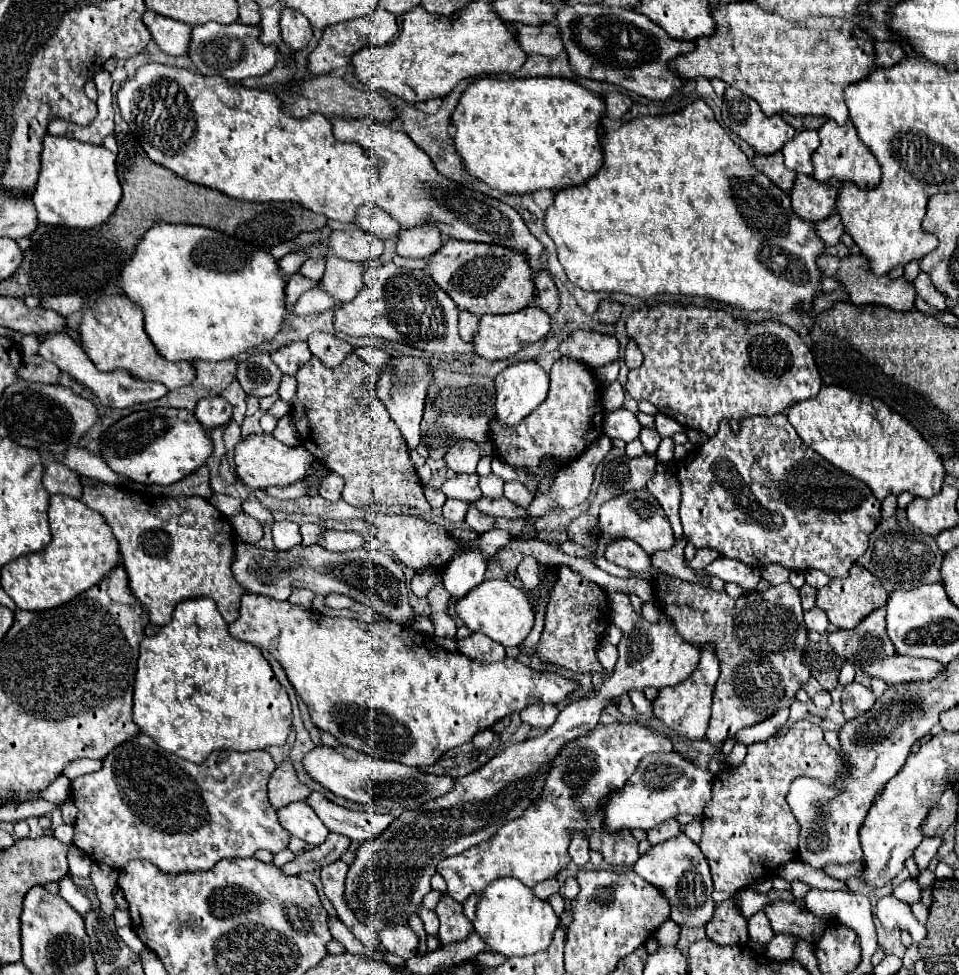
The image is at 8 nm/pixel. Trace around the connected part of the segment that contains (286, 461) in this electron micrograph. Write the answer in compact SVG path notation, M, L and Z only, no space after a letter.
M247 435L235 447L235 473L241 483L251 489L267 489L271 485L291 485L305 477L307 467L315 461L305 447L287 447L271 435Z

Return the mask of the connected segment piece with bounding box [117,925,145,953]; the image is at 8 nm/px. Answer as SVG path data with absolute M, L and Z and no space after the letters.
M131 925L117 928L117 932L120 938L123 939L124 943L135 953L140 953L145 948L145 945L139 939L136 932L134 932L134 928Z

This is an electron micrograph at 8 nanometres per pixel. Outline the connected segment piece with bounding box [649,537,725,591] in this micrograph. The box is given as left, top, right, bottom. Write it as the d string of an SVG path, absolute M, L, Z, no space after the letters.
M681 537L671 549L667 551L657 551L653 555L649 555L651 559L651 565L661 569L663 573L671 575L671 577L677 577L681 581L687 581L687 583L701 583L705 587L711 587L715 591L723 591L725 589L725 581L717 579L717 577L709 577L707 573L701 573L701 571L693 571L691 567L687 567L685 559L683 559L683 549L687 545L687 539Z

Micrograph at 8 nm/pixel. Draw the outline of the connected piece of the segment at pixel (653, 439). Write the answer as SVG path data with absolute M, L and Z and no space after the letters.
M641 429L641 443L643 443L643 447L645 447L645 451L647 453L655 453L657 451L657 447L659 447L659 443L661 443L661 437L659 437L659 433L655 431L655 429Z

